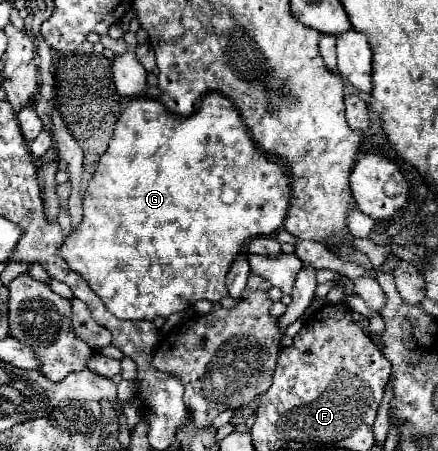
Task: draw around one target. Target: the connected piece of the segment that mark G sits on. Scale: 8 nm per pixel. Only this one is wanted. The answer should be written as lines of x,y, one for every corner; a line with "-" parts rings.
222,94
202,96
200,106
192,116
174,116
158,100
152,100
148,96
138,96
128,102
126,110
120,114
114,126
114,136
110,140
110,146
100,158
98,168
84,194
84,220
76,228
76,232
72,232
68,240
62,244
60,254
68,262
68,266
88,282
88,286
100,296
100,300
106,304
108,310
122,312
126,320
154,320
156,316
170,316
174,312
192,308
198,300
204,298
210,302
218,302
220,298
228,296
224,280
236,254
240,254
252,238
272,236
280,232
288,206
290,206
290,178
284,164
258,150
258,146
252,142
246,124
242,122
234,104
226,96

